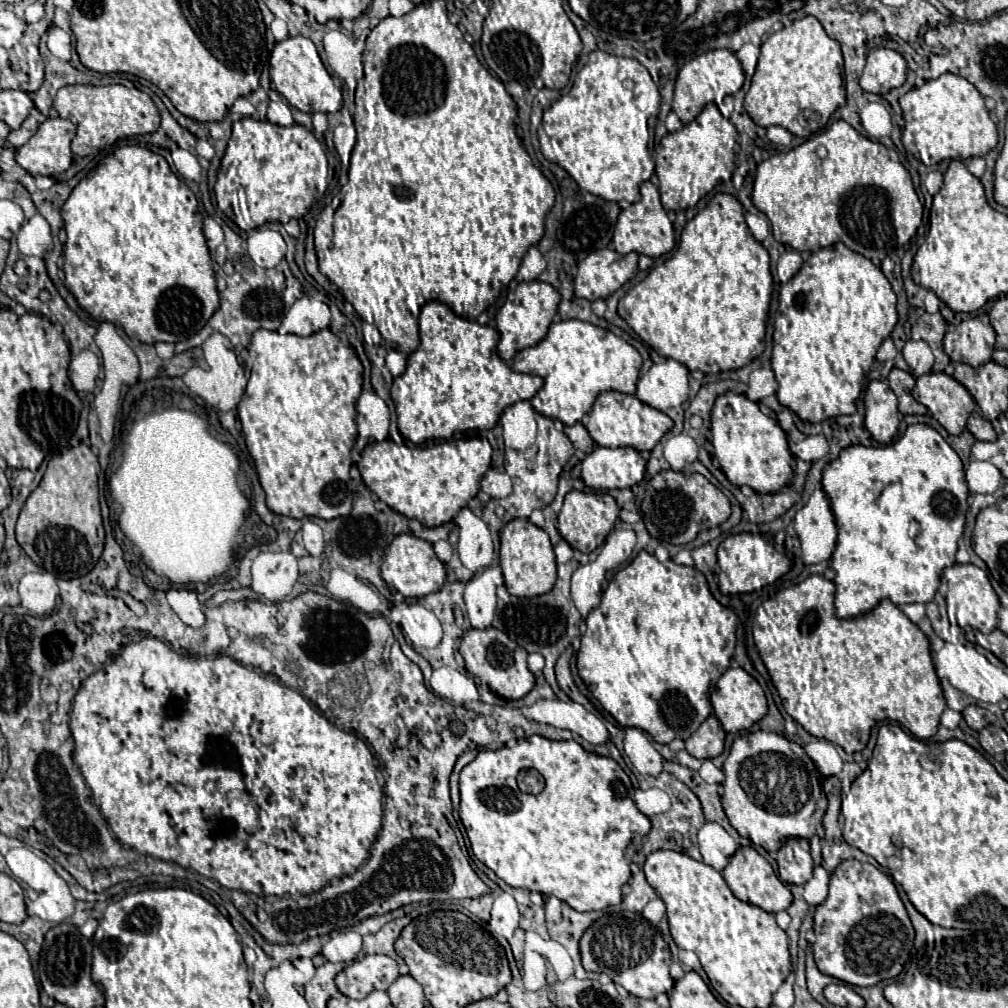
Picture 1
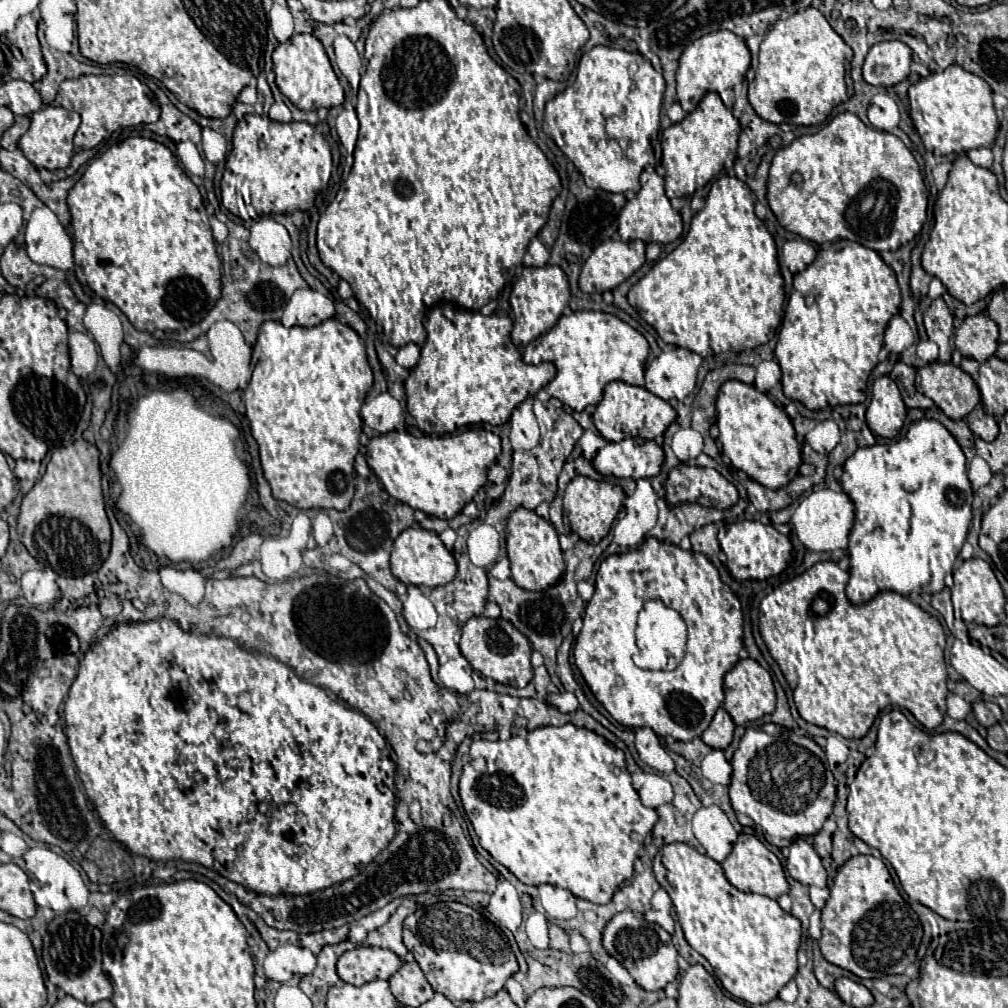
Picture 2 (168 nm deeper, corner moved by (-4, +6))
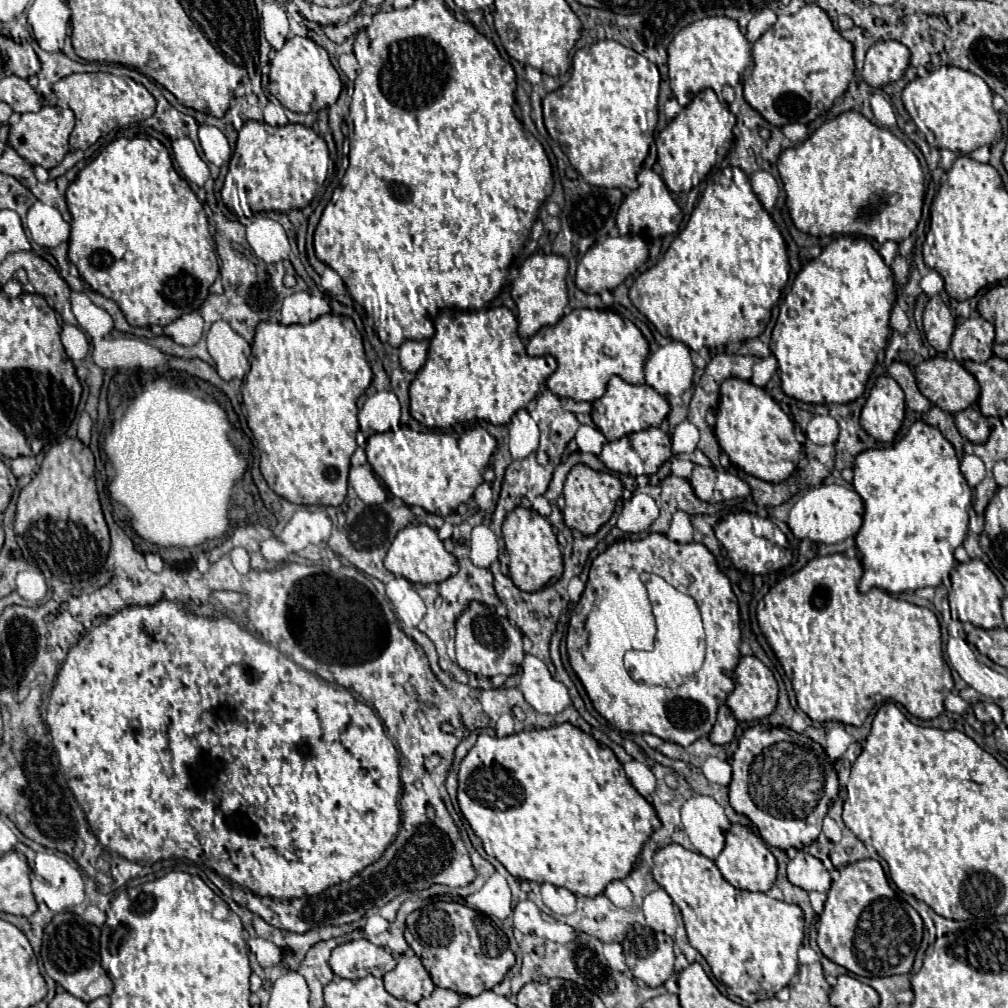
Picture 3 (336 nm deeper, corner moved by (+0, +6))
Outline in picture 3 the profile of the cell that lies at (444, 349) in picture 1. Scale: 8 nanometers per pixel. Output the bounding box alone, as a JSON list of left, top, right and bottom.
[410,306,556,430]

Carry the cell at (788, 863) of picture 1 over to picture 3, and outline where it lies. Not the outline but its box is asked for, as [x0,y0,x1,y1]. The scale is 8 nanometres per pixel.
[788,850,830,892]

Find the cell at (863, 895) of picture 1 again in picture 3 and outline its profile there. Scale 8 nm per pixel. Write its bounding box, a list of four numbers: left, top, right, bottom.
[818,860,922,978]

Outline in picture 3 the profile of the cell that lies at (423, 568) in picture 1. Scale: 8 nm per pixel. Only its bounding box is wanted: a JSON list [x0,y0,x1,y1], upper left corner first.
[384,524,458,584]

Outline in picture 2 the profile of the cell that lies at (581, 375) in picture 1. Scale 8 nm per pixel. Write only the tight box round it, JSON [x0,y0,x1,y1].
[524,312,650,412]

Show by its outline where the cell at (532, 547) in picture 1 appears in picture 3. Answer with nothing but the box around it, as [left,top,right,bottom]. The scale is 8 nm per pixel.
[502,508,562,592]

